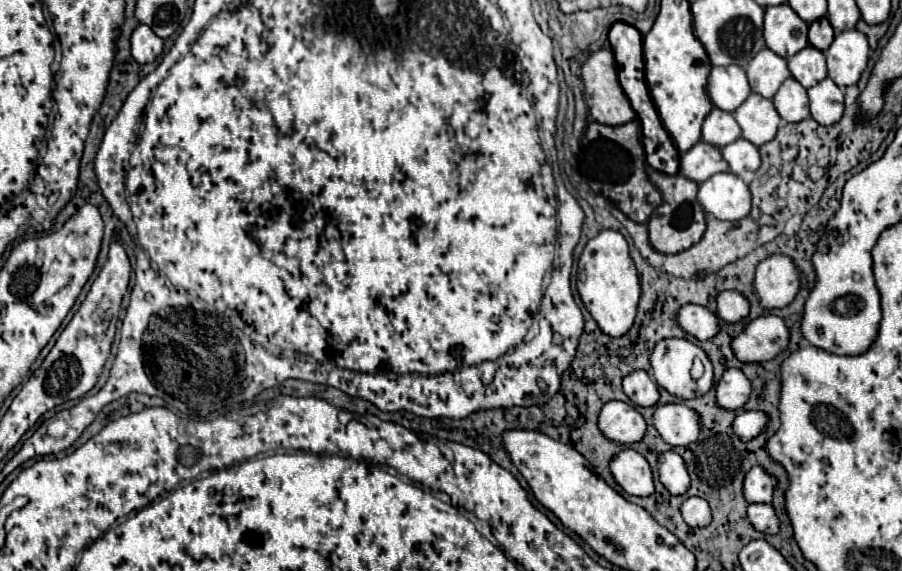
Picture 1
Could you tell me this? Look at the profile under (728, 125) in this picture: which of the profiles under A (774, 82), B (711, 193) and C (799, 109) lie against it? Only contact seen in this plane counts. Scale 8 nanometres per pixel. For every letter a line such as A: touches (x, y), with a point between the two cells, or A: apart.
A: apart
B: apart
C: apart

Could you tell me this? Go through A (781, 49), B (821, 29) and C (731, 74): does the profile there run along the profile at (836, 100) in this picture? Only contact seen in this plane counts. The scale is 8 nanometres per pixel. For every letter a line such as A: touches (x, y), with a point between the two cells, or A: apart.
A: apart
B: apart
C: apart

